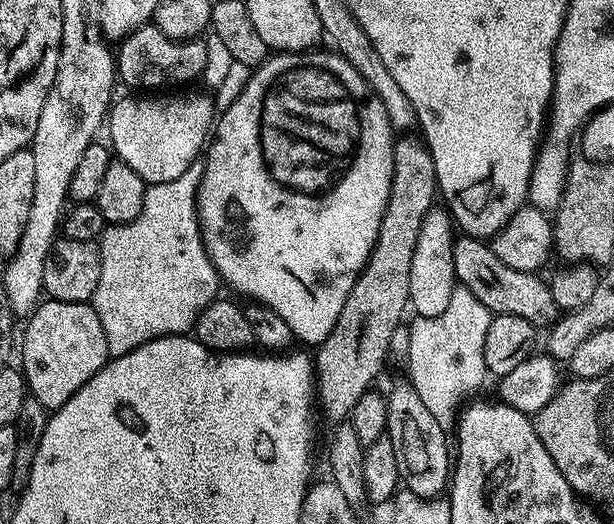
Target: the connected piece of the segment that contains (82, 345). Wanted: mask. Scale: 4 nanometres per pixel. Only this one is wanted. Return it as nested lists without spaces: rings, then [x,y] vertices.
[[[48,298],[27,317],[25,324],[28,325],[24,328],[24,382],[44,408],[55,410],[70,402],[110,359],[102,322],[98,322],[98,314],[91,303]]]

